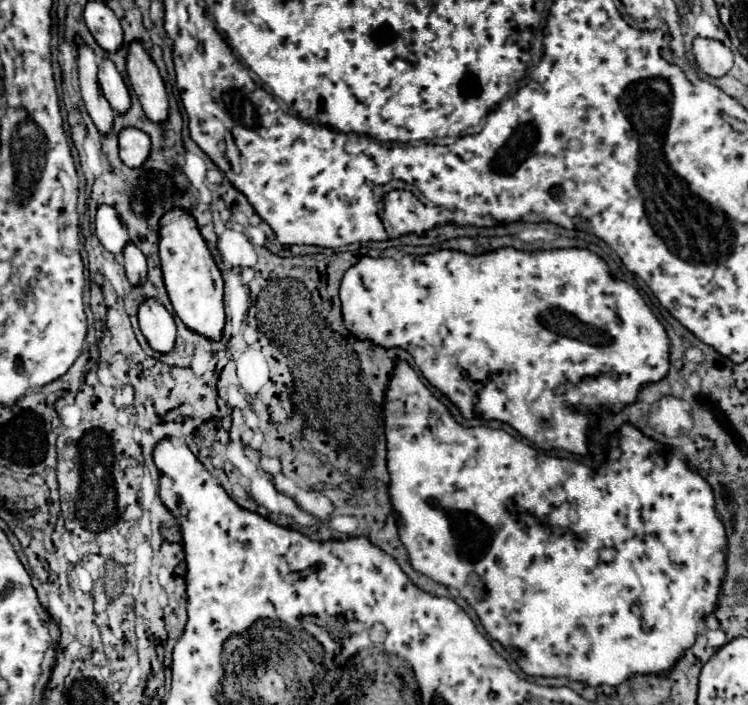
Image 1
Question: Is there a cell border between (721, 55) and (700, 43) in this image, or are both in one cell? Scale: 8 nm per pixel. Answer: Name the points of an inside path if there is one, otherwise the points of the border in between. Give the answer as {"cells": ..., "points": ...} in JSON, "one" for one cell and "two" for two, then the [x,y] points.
{"cells":"one","points":[[707,57]]}

